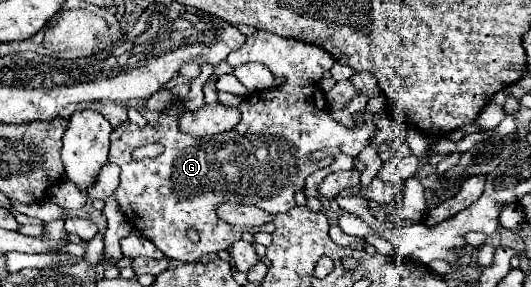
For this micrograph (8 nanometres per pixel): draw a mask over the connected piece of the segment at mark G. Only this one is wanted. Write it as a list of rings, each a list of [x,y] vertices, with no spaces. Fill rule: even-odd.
[[[258,29],[254,35],[250,35],[246,39],[246,43],[238,51],[232,51],[228,55],[226,62],[231,67],[237,67],[247,62],[268,65],[274,75],[284,77],[284,83],[272,91],[248,95],[246,97],[246,111],[242,113],[242,121],[234,129],[230,129],[226,133],[218,133],[214,137],[200,137],[200,139],[190,137],[188,133],[184,133],[180,129],[180,113],[168,113],[168,111],[164,111],[160,115],[158,127],[138,127],[130,121],[124,121],[110,135],[108,163],[116,163],[122,169],[120,185],[112,197],[116,199],[120,211],[126,215],[126,219],[130,223],[136,223],[132,227],[140,235],[144,235],[146,239],[152,239],[152,243],[166,257],[182,261],[182,263],[198,261],[198,259],[208,257],[208,255],[216,255],[218,251],[228,249],[234,241],[240,239],[242,227],[228,225],[228,223],[220,221],[220,217],[218,217],[218,205],[220,203],[250,203],[250,205],[256,205],[258,209],[266,211],[268,215],[286,213],[292,207],[296,207],[294,191],[304,187],[306,177],[316,173],[322,167],[328,167],[334,161],[334,155],[328,155],[320,161],[312,161],[310,159],[312,153],[322,151],[322,149],[342,149],[344,155],[356,157],[362,149],[368,147],[368,142],[374,133],[378,133],[376,123],[356,121],[354,127],[348,129],[342,123],[332,119],[328,105],[326,105],[326,97],[320,89],[322,73],[332,67],[332,57],[330,57],[330,53],[326,53],[318,45],[302,43],[296,39],[286,39],[286,37],[280,37],[276,33]],[[148,141],[162,141],[162,145],[166,147],[166,153],[162,153],[156,159],[136,161],[132,157],[132,153],[138,147],[146,145]],[[190,227],[200,231],[198,243],[190,243],[186,239],[184,231]]]

